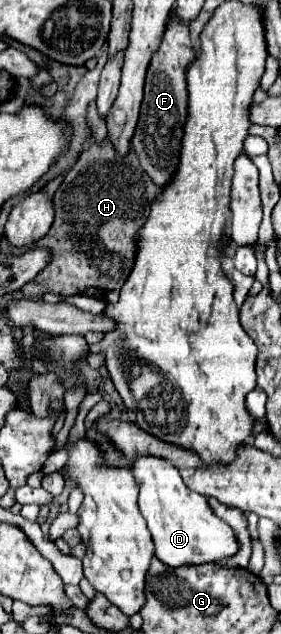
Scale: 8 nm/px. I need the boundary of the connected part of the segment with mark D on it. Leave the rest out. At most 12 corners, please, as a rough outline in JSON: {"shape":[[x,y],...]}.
{"shape":[[166,459],[132,465],[138,505],[168,567],[240,543]]}

